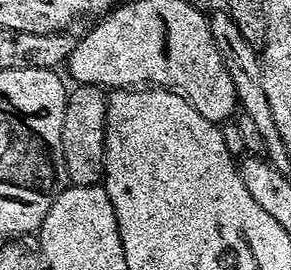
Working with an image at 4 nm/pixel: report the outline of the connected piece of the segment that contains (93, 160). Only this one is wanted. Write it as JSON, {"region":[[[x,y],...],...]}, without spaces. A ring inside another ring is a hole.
{"region":[[[76,84],[69,89],[66,112],[62,116],[62,156],[68,181],[73,186],[95,186],[104,177],[104,129],[108,123],[108,100],[100,86]]]}

